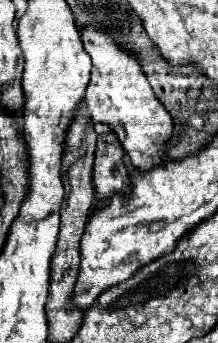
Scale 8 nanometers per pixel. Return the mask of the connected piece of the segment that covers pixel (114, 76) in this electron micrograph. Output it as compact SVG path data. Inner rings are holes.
M85 28L81 32L81 40L85 46L85 52L93 60L91 70L91 82L85 92L85 104L91 112L89 122L107 124L127 150L131 164L141 170L149 170L163 162L163 144L171 136L171 116L165 110L165 106L157 100L155 92L151 90L141 66L109 40L109 36L101 36L95 28Z

